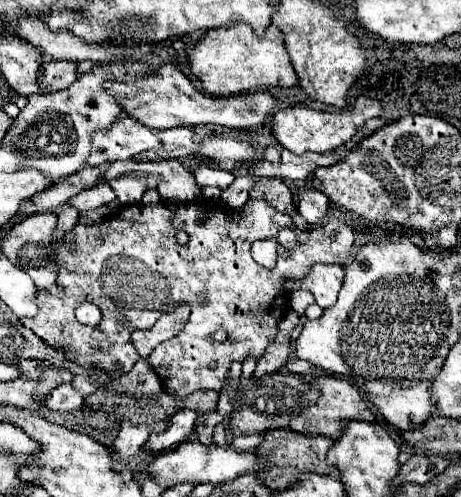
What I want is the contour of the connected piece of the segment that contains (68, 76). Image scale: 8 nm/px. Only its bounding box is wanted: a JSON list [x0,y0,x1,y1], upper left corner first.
[42,62,76,90]

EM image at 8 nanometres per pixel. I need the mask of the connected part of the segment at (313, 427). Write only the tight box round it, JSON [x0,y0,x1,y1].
[290,376,376,436]

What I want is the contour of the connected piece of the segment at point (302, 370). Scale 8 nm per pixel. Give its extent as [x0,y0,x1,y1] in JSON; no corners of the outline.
[286,360,316,374]

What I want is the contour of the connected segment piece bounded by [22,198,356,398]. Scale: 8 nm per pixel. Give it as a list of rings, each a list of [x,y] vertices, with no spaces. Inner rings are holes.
[[[250,198],[240,208],[228,208],[220,202],[156,202],[156,204],[124,204],[118,206],[110,216],[106,216],[98,224],[78,224],[70,234],[64,236],[66,252],[62,252],[62,274],[58,276],[58,282],[54,286],[44,288],[38,292],[36,304],[38,314],[34,318],[24,318],[22,324],[30,328],[36,336],[40,336],[46,344],[64,350],[64,354],[82,364],[82,366],[98,366],[112,376],[118,376],[120,372],[128,372],[136,360],[140,360],[140,354],[136,352],[136,346],[132,344],[132,338],[128,336],[134,328],[150,330],[156,320],[164,312],[172,312],[178,304],[190,304],[190,320],[186,328],[176,334],[174,338],[158,344],[150,356],[148,362],[154,368],[154,372],[160,376],[166,390],[172,394],[188,396],[196,390],[214,390],[220,392],[226,380],[226,372],[232,362],[244,362],[248,356],[254,360],[262,358],[268,344],[274,342],[278,324],[282,316],[288,310],[288,292],[284,284],[288,280],[302,280],[314,264],[338,264],[344,266],[350,258],[352,246],[354,246],[354,230],[340,220],[330,220],[322,226],[310,226],[308,230],[296,230],[299,244],[296,250],[286,250],[278,246],[278,262],[274,270],[264,270],[252,260],[250,246],[254,240],[264,238],[276,238],[276,232],[281,229],[294,229],[291,217],[276,212],[274,206],[270,206],[264,198]],[[186,230],[190,236],[188,244],[178,244],[176,233]],[[204,294],[208,298],[206,304],[198,304],[196,296]],[[82,302],[92,302],[102,310],[102,322],[98,326],[84,326],[76,320],[74,308]],[[122,312],[128,318],[128,326],[116,320],[116,314]],[[218,328],[224,328],[228,332],[228,340],[222,344],[216,344],[210,340],[210,334]]]

